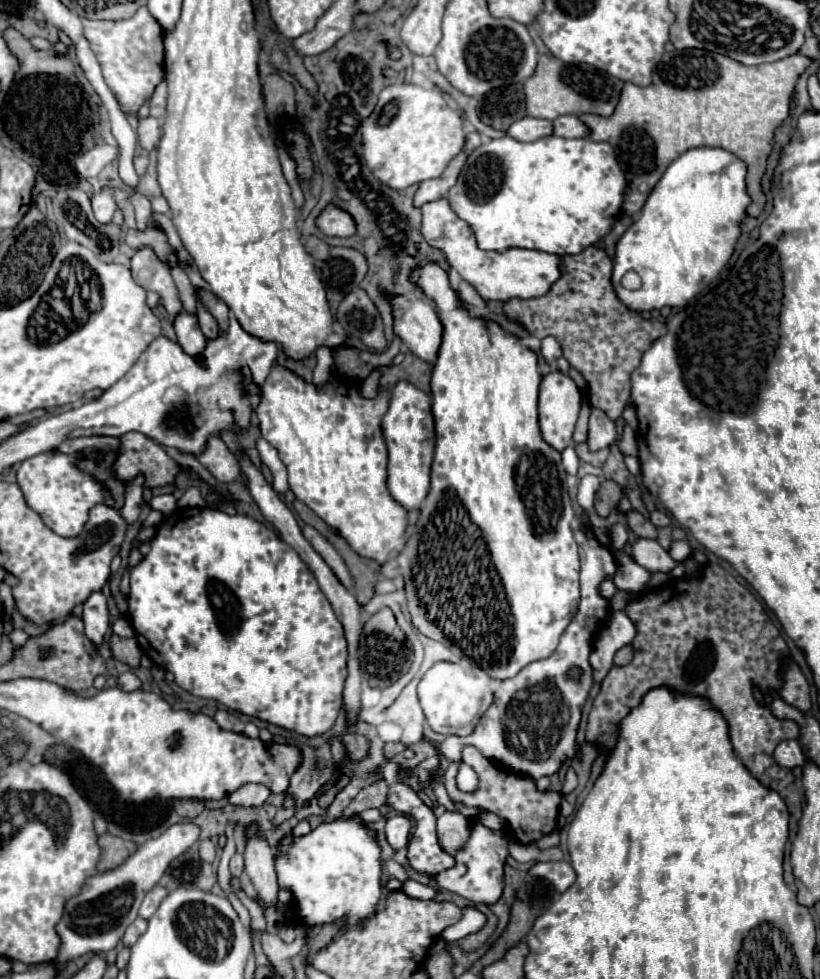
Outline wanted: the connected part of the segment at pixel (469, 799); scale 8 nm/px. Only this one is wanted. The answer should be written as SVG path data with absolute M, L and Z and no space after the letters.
M465 747L463 749L463 763L467 763L475 769L475 773L479 775L479 787L477 787L475 793L459 791L457 785L453 785L455 783L455 773L457 773L457 763L451 763L449 769L443 773L443 781L445 781L445 787L447 787L447 793L449 793L451 801L463 803L467 807L481 807L481 809L487 809L487 811L503 817L509 823L511 835L521 839L521 843L533 843L537 837L543 837L543 835L547 835L555 829L557 815L559 815L559 803L561 803L559 793L539 791L533 781L529 781L527 777L519 777L515 773L509 773L509 771L501 769L491 759L483 757L475 747Z

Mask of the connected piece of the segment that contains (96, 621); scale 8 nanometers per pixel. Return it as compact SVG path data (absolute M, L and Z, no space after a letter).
M93 593L85 605L83 605L83 623L85 623L85 635L91 639L95 647L101 647L103 637L109 629L109 611L107 611L107 599L105 595Z

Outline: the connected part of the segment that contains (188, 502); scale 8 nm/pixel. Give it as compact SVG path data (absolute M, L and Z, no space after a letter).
M189 487L183 497L177 501L179 507L203 507L205 499L201 497L201 491L197 487Z

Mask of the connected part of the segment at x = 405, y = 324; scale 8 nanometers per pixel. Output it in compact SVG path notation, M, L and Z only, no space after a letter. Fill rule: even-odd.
M412 294L393 297L391 303L395 335L403 339L411 353L435 363L443 335L436 306L429 299L419 299Z

